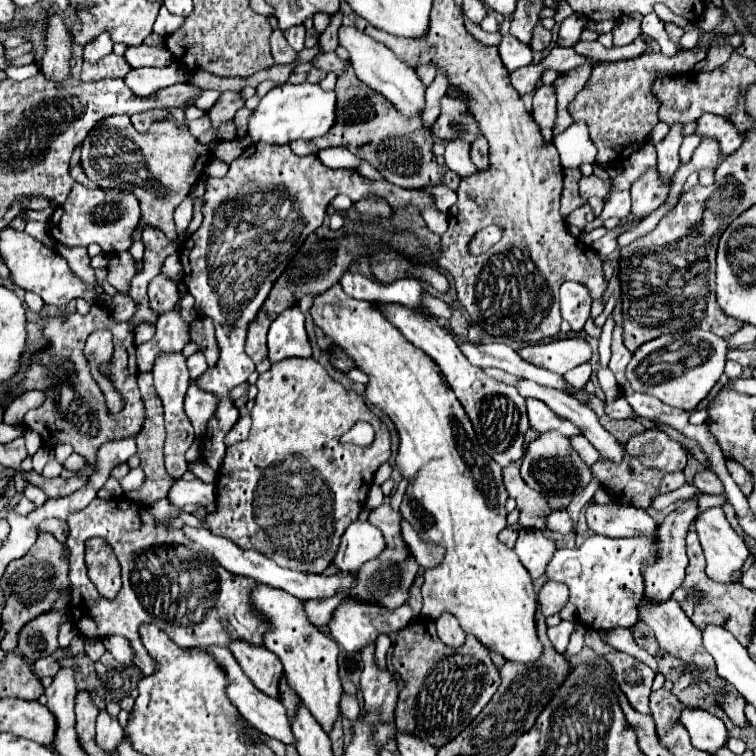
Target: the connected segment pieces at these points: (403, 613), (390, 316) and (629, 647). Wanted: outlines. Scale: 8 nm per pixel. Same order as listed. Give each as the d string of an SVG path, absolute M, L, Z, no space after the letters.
M346 599L338 611L334 611L334 617L332 617L332 623L328 625L330 627L330 635L336 639L338 645L342 645L346 651L352 651L352 653L358 653L362 651L364 647L368 647L370 643L376 643L378 635L386 633L390 635L392 631L400 631L402 627L406 627L412 619L416 619L418 613L412 611L410 605L402 605L394 611L388 611L384 607L376 607L376 605L366 605L366 603L358 603L358 601L352 601L352 599Z
M378 303L378 309L382 311L382 315L390 323L394 323L402 331L402 335L412 345L420 347L424 353L428 353L436 361L436 365L440 367L444 379L448 381L448 385L456 393L458 401L466 409L482 449L500 467L508 467L508 465L516 463L522 457L524 433L530 429L528 413L526 413L526 401L516 391L516 387L500 383L500 381L488 377L482 369L478 369L472 363L468 363L464 353L456 347L456 341L452 339L452 335L448 331L444 331L442 327L436 327L436 323L432 323L432 319L424 319L422 315L416 315L414 311L408 311L404 307L392 305L392 303L390 305L388 303Z
M633 627L616 628L612 629L612 631L600 631L600 637L602 637L604 643L608 643L608 645L612 645L614 649L636 657L636 659L654 670L656 674L659 673L654 656L647 654L645 650L640 649L638 645L634 643Z

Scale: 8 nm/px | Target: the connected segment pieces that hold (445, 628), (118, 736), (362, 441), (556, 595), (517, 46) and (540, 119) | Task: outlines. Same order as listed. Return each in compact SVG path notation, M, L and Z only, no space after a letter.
M442 613L436 619L436 627L438 627L438 637L448 645L448 647L460 647L460 643L464 643L464 631L458 623L458 619L452 613Z
M100 711L96 719L96 743L100 743L104 751L116 751L122 739L124 731L118 717L112 717L108 711Z
M356 423L352 427L352 431L348 431L348 435L344 435L344 439L356 443L356 445L368 445L374 439L374 429L368 423Z
M546 581L538 593L538 601L544 617L560 613L560 609L568 603L568 587L558 581Z
M504 35L502 43L500 43L500 57L502 57L506 69L512 73L512 71L532 63L532 49L530 49L530 45L516 41L516 37Z
M540 85L534 91L534 121L542 129L542 137L550 141L552 125L556 119L556 89L552 85Z

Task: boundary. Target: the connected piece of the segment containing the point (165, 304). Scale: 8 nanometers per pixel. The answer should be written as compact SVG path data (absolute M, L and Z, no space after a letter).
M156 275L150 285L148 285L148 297L150 297L150 307L160 313L160 311L168 311L174 309L178 303L178 289L176 283L172 281L170 275Z

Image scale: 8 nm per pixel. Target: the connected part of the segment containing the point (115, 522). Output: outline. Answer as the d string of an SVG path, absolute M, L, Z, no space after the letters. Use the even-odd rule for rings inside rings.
M96 497L86 509L72 513L66 521L70 527L68 547L72 551L68 571L72 597L68 603L68 615L86 639L104 639L108 635L126 637L134 651L132 663L144 675L152 675L154 663L140 643L140 623L156 623L156 627L182 647L230 647L236 639L254 647L264 645L268 625L260 613L252 609L250 601L256 581L224 571L214 557L204 557L202 549L180 529L172 531L166 523L158 525L154 515L142 503L128 497ZM92 537L106 539L114 547L122 565L124 587L112 601L104 599L86 575L84 543Z

